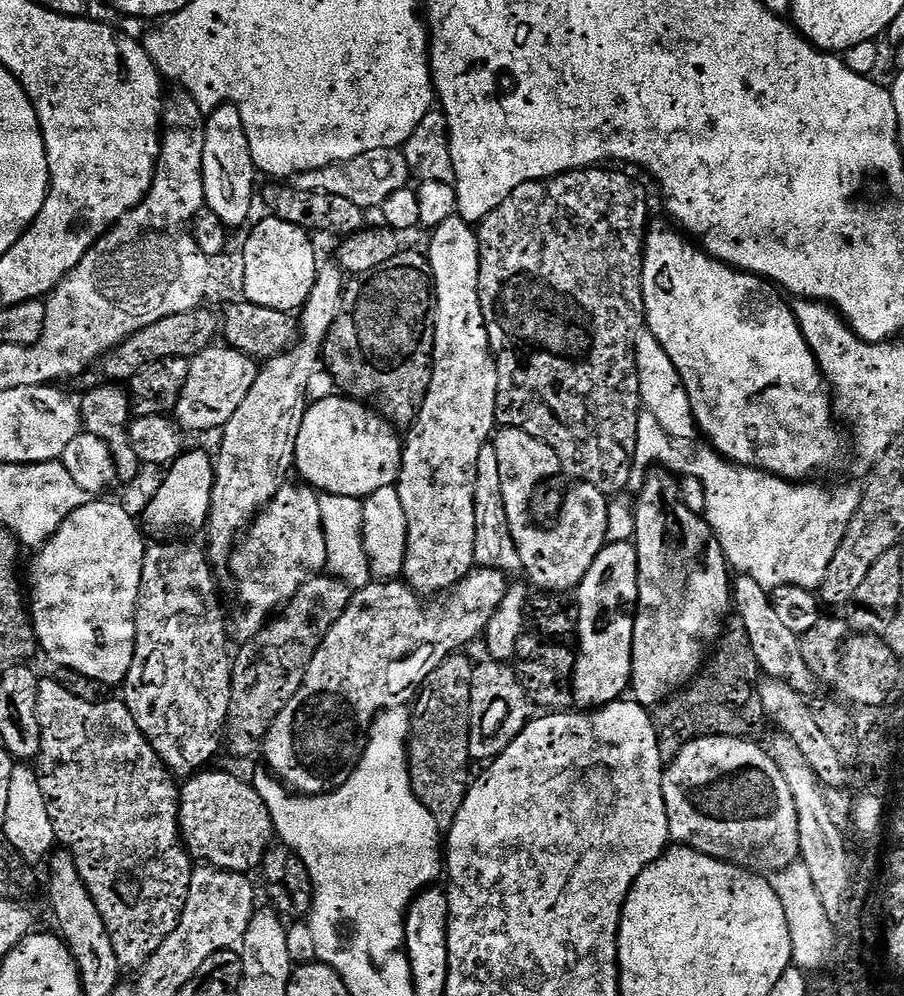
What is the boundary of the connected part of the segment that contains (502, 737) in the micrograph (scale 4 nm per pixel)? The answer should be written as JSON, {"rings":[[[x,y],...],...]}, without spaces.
{"rings":[[[484,659],[473,667],[470,686],[470,754],[474,762],[490,762],[504,752],[531,719],[532,703],[515,667],[507,661]]]}

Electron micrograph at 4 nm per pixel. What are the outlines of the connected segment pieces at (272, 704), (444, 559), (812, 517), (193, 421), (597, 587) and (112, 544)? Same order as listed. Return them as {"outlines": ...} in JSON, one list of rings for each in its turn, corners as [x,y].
{"outlines":[[[[331,574],[313,576],[307,580],[294,594],[294,598],[284,605],[282,611],[271,622],[264,625],[262,631],[247,641],[248,644],[240,653],[235,653],[232,662],[232,697],[226,725],[226,748],[236,756],[252,756],[264,747],[264,739],[268,736],[270,726],[278,714],[298,694],[302,682],[306,678],[306,670],[318,650],[318,646],[326,638],[330,626],[342,618],[346,606],[352,601],[354,592],[343,581]]],[[[460,215],[446,218],[431,233],[426,255],[432,268],[434,285],[434,350],[432,351],[432,377],[426,402],[418,418],[407,429],[408,440],[403,441],[400,479],[395,485],[402,498],[408,523],[408,549],[403,579],[417,594],[443,594],[466,578],[476,564],[474,538],[474,482],[478,474],[478,456],[482,446],[489,443],[497,427],[496,395],[498,370],[496,358],[488,344],[488,328],[480,305],[480,237],[477,229],[467,224]]],[[[650,331],[641,332],[636,338],[636,365],[642,411],[638,422],[636,462],[632,466],[633,481],[643,481],[653,466],[667,468],[669,472],[680,476],[698,478],[706,490],[706,510],[702,515],[718,538],[725,560],[739,575],[754,578],[767,590],[787,584],[809,590],[819,589],[822,578],[826,578],[830,558],[834,558],[834,550],[838,550],[850,526],[850,518],[854,518],[858,510],[861,489],[857,485],[855,488],[852,484],[840,484],[831,492],[820,484],[812,484],[816,482],[783,480],[760,468],[732,463],[720,455],[696,427],[696,420],[692,417],[692,403],[680,381],[678,370],[674,362],[670,362],[670,354],[662,350],[658,338],[654,338]]],[[[213,346],[202,350],[197,356],[191,357],[186,386],[182,386],[182,394],[174,409],[175,421],[192,434],[223,429],[224,424],[230,422],[234,410],[242,406],[246,394],[250,394],[257,371],[257,361],[237,348]]],[[[605,543],[604,548],[594,558],[594,566],[582,578],[578,589],[580,601],[580,621],[576,636],[580,640],[580,653],[575,653],[572,669],[572,698],[581,709],[595,710],[621,699],[629,691],[632,683],[632,647],[634,646],[634,622],[638,602],[638,554],[635,543]]],[[[92,498],[74,514],[70,514],[58,526],[58,530],[47,540],[44,547],[35,553],[36,561],[32,564],[32,592],[30,588],[30,615],[32,625],[36,631],[36,643],[41,653],[45,652],[56,664],[61,664],[64,668],[73,668],[80,676],[85,676],[88,680],[97,680],[100,684],[123,685],[128,676],[128,671],[134,658],[136,649],[136,603],[138,594],[142,586],[142,566],[144,565],[144,550],[146,547],[146,536],[138,523],[137,517],[132,517],[127,507],[120,502],[111,504],[108,498]]]]}

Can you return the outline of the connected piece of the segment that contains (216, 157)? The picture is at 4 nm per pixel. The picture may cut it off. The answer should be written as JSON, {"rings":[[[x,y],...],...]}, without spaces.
{"rings":[[[220,104],[207,113],[204,122],[206,146],[202,152],[202,178],[204,179],[204,203],[230,230],[240,228],[252,212],[252,195],[256,192],[258,169],[250,154],[250,142],[246,142],[246,130],[242,126],[242,114],[233,104]]]}

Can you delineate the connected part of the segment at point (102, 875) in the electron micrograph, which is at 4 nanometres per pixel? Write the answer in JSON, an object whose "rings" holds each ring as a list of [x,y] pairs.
{"rings":[[[41,679],[38,686],[38,722],[40,723],[40,754],[39,763],[52,764],[52,776],[44,776],[42,780],[42,794],[45,795],[46,806],[49,808],[50,818],[53,820],[53,828],[56,831],[56,839],[68,852],[77,864],[78,874],[85,883],[89,894],[93,896],[97,904],[97,910],[105,920],[106,930],[109,931],[110,941],[114,946],[114,954],[117,955],[121,969],[139,970],[148,963],[153,954],[166,942],[166,938],[180,923],[180,916],[184,913],[184,903],[190,890],[190,882],[194,871],[194,860],[190,857],[181,839],[180,830],[180,795],[177,777],[158,758],[154,746],[138,730],[138,722],[134,722],[134,714],[124,704],[123,699],[104,700],[101,704],[95,704],[92,700],[83,700],[75,696],[68,688],[63,688],[56,680]]]}

